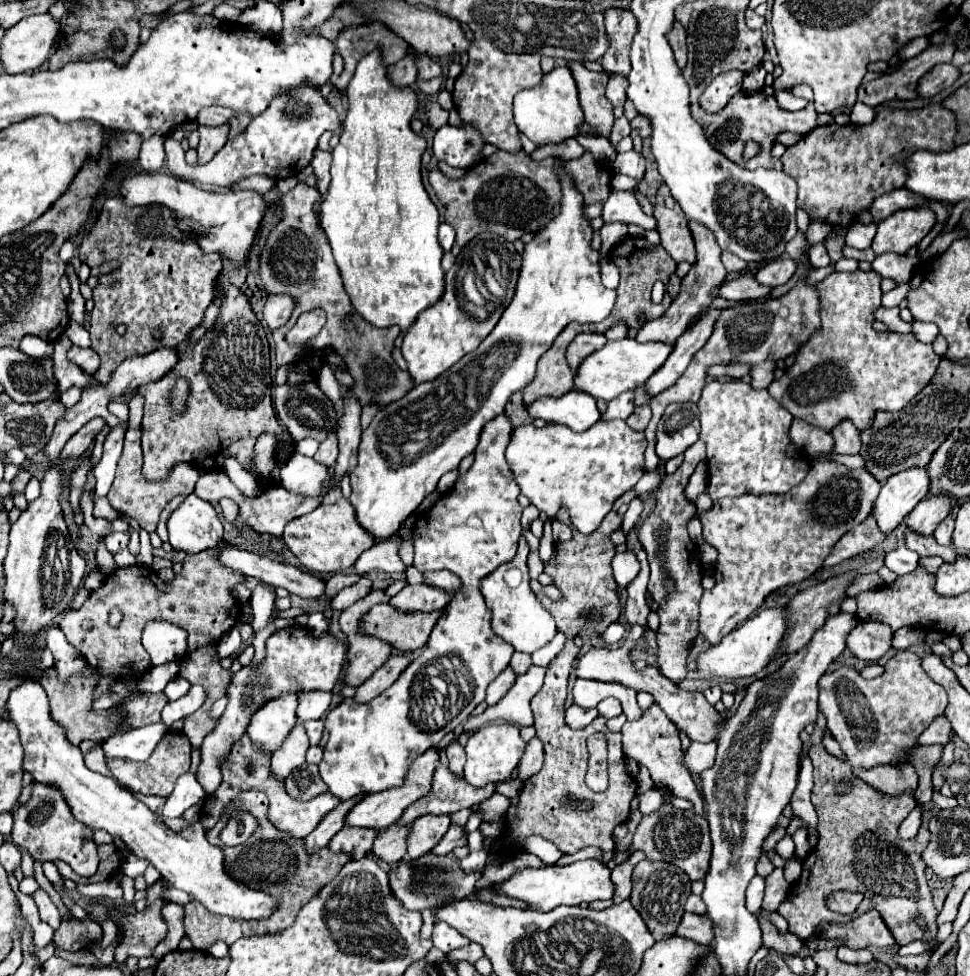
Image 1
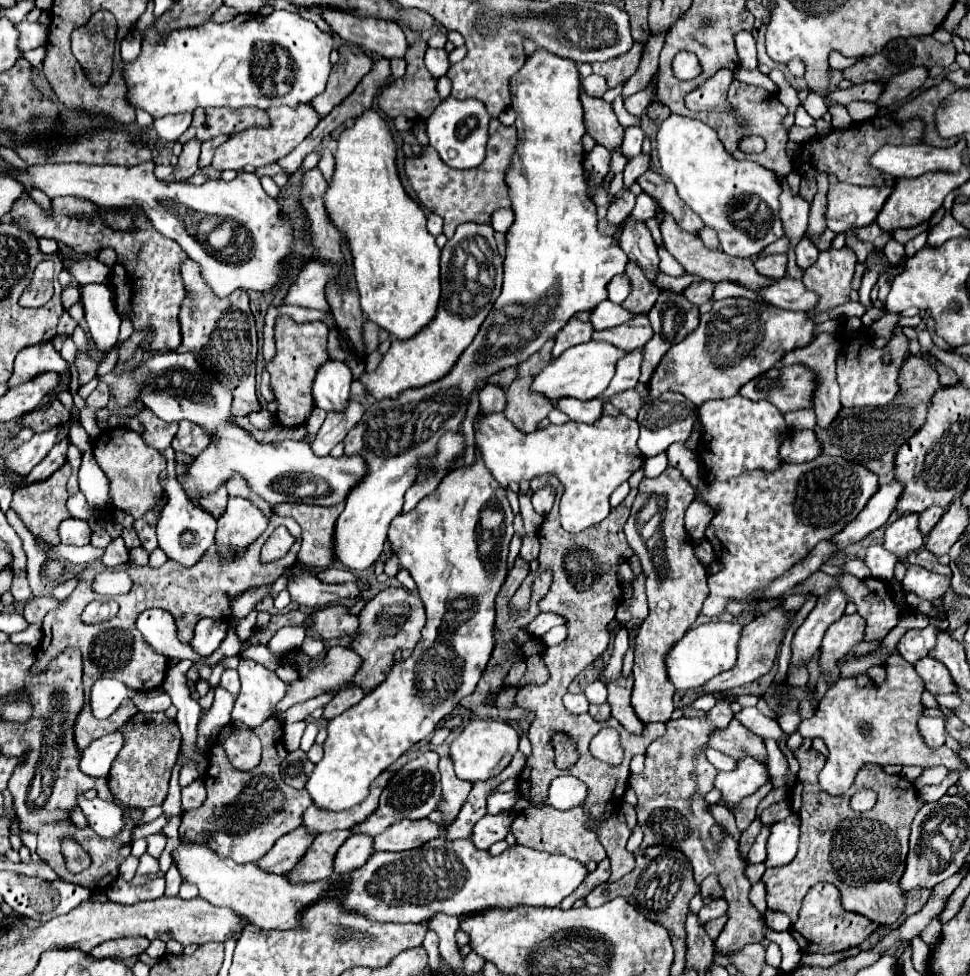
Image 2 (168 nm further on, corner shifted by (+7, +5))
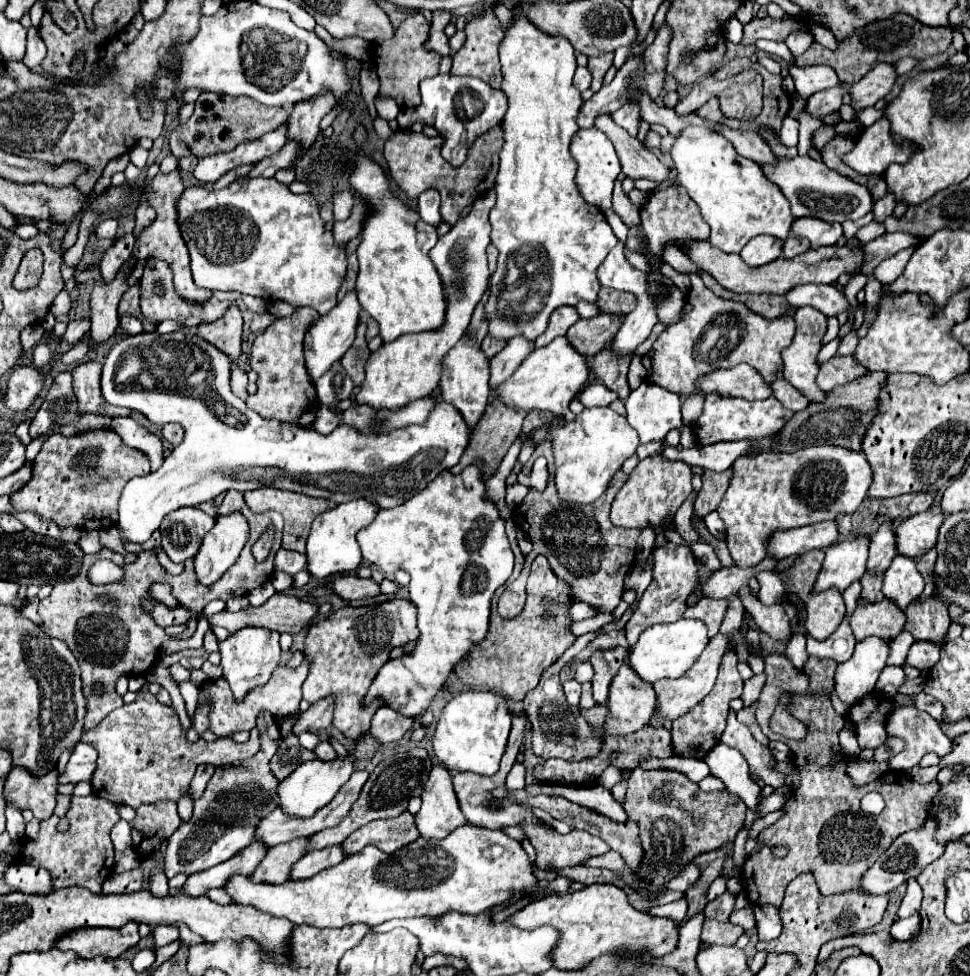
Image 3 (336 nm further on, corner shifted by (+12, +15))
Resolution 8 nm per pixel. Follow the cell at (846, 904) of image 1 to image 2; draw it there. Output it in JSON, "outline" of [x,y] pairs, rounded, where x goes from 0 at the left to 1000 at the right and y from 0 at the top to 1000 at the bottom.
{"outline":[[[840,906],[830,916],[828,928],[824,932],[824,941],[820,947],[813,949],[813,957],[822,963],[826,975],[859,977],[859,975],[867,975],[867,973],[886,969],[904,951],[906,951],[904,945],[898,945],[896,941],[890,941],[881,934],[869,932],[869,928],[865,926],[865,912],[859,906]]]}

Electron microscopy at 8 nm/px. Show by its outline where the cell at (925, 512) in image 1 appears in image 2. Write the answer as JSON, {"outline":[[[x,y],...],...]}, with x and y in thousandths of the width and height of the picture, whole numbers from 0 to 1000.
{"outline":[[[931,527],[912,543],[910,561],[921,566],[925,574],[933,574],[935,568],[952,559],[952,547],[945,541],[945,527]]]}

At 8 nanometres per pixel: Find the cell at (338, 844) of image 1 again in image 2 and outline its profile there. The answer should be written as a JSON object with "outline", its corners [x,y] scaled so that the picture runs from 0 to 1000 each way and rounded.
{"outline":[[[345,850],[341,855],[329,855],[323,865],[316,869],[314,877],[302,887],[302,891],[294,893],[292,898],[300,906],[316,906],[335,902],[343,895],[343,879],[349,867],[362,857],[360,850]]]}

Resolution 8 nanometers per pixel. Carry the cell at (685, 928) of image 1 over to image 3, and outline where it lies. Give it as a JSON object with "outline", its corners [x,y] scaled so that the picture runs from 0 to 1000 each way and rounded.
{"outline":[[[746,914],[744,918],[740,918],[738,922],[730,924],[726,930],[726,936],[730,943],[740,943],[740,945],[751,945],[753,934],[757,932],[757,924],[759,924],[761,916],[755,914]]]}

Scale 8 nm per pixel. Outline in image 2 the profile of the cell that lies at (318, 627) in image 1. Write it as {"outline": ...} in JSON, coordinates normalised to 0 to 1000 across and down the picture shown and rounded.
{"outline":[[[315,653],[309,665],[322,674],[327,674],[334,666],[333,657],[325,653]]]}

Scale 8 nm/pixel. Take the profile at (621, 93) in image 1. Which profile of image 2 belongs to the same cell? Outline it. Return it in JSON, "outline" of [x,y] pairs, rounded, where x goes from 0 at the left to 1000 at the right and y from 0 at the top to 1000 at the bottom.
{"outline":[[[609,76],[605,80],[601,80],[601,92],[603,96],[609,96],[613,100],[620,100],[624,94],[626,94],[626,86],[624,86],[624,80],[615,78],[615,76]]]}

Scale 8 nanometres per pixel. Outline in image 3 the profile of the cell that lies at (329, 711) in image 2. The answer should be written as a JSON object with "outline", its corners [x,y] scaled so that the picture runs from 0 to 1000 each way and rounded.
{"outline":[[[336,713],[328,719],[324,719],[315,730],[307,732],[307,740],[303,744],[303,752],[313,750],[313,748],[330,748],[338,746],[342,742],[342,732],[344,732],[344,719],[346,713]]]}

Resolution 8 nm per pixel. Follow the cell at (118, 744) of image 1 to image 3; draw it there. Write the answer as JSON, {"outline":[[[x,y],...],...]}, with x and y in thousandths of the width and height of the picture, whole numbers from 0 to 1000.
{"outline":[[[82,760],[70,779],[68,793],[60,795],[60,801],[68,803],[68,801],[93,799],[97,793],[97,787],[99,787],[99,779],[101,779],[101,768],[95,762]]]}

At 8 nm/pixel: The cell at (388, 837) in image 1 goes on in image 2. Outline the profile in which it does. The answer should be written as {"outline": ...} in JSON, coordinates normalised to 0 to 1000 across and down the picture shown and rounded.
{"outline":[[[366,855],[358,859],[358,863],[345,875],[345,893],[360,895],[372,889],[378,879],[385,875],[385,859],[376,855]]]}

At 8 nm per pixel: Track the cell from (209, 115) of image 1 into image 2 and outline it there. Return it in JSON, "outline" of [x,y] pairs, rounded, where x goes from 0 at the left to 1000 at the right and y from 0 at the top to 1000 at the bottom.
{"outline":[[[205,111],[199,115],[199,129],[203,131],[203,145],[220,143],[228,137],[246,137],[259,129],[277,129],[273,113],[257,111]]]}

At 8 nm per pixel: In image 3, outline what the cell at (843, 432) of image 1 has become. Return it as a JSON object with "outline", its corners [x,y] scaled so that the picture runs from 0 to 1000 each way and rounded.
{"outline":[[[823,316],[823,320],[819,322],[821,328],[821,344],[816,348],[816,352],[806,361],[806,369],[808,369],[808,387],[823,398],[835,412],[847,412],[852,410],[852,402],[841,393],[841,385],[845,379],[843,373],[843,361],[847,357],[847,346],[852,342],[852,324],[847,320],[843,320],[841,316]]]}

